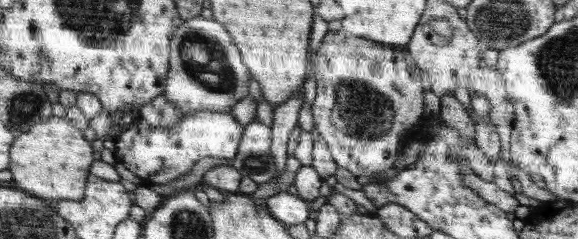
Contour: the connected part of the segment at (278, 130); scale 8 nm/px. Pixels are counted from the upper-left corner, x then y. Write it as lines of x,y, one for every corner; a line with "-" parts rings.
294,95
295,97
288,100
284,104
277,106
273,110
272,123
272,151
275,153
276,177
274,181
284,173
286,169
286,161
288,151
286,143
290,137
290,133
296,129
298,123
298,113
302,106
302,95

